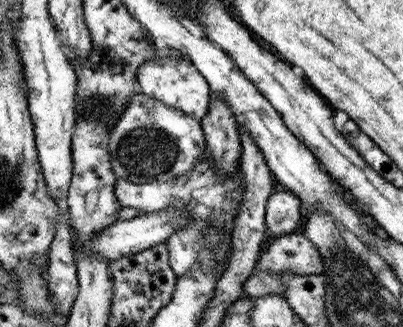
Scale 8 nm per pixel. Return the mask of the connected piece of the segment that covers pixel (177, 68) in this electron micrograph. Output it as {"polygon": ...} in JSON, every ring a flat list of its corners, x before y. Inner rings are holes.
{"polygon":[[163,57,145,61,137,69,137,80,140,84,140,92,157,98,158,101,165,103,165,106,180,110,186,115,200,120,207,114,209,97,212,90,205,77,197,70,197,67,187,59,175,57]]}

